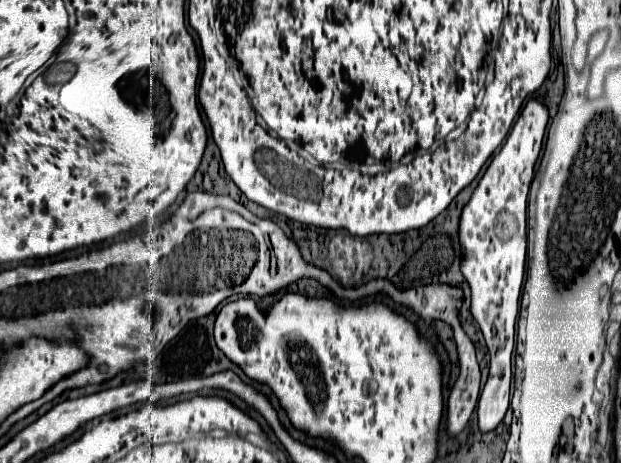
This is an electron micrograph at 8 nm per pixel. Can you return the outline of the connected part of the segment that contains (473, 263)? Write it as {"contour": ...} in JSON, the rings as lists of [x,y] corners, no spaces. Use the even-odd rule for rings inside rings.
{"contour":[[[528,101],[514,127],[510,129],[498,155],[494,155],[484,177],[474,189],[470,203],[462,209],[460,217],[458,235],[464,251],[462,275],[470,283],[472,315],[478,321],[490,351],[488,380],[478,401],[478,425],[484,433],[498,427],[510,405],[511,360],[522,281],[526,273],[526,201],[534,178],[534,165],[542,149],[546,125],[548,109],[540,101]],[[502,213],[510,217],[514,225],[508,219],[502,221]]]}

